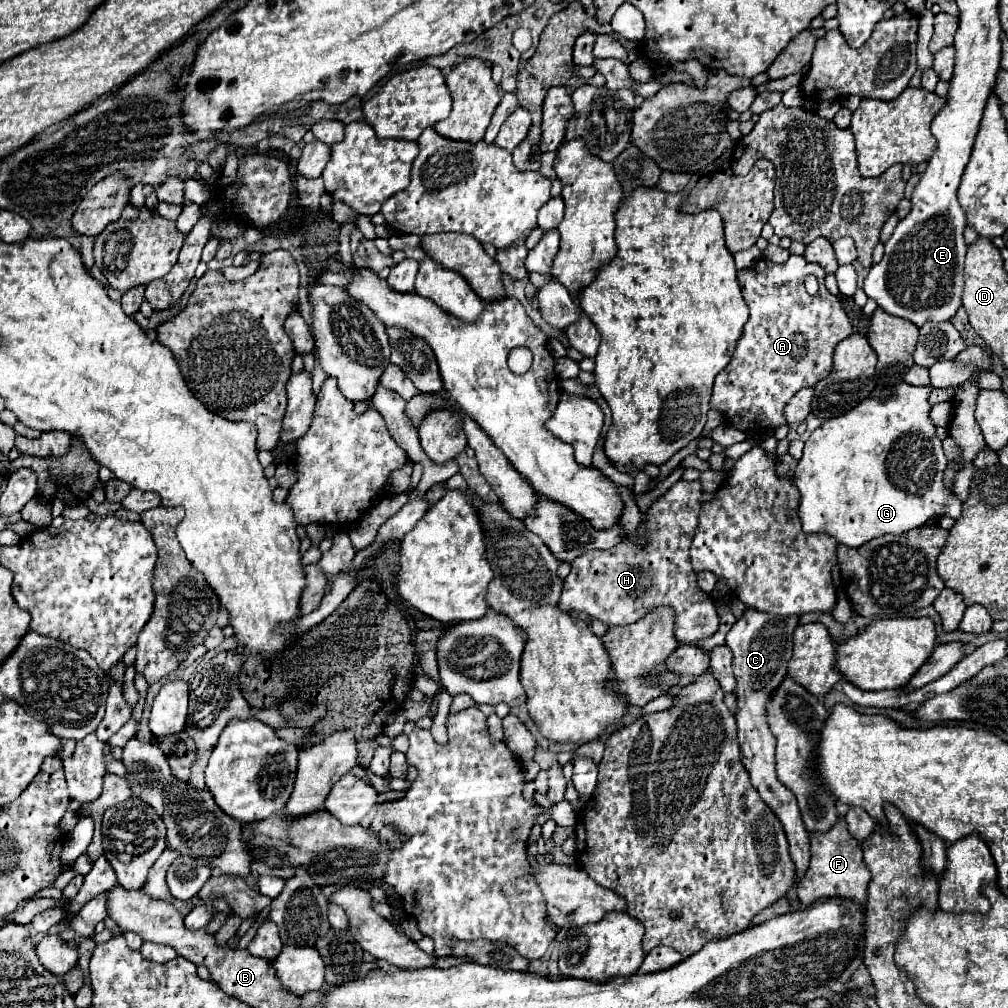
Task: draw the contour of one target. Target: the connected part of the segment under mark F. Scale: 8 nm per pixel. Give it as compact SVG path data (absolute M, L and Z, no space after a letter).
M840 818L840 822L828 834L810 834L810 844L812 844L810 868L808 874L796 886L796 894L800 898L802 908L808 908L820 898L844 898L852 900L854 904L858 902L858 906L864 906L872 874L864 866L862 848L858 840L848 832L844 818Z

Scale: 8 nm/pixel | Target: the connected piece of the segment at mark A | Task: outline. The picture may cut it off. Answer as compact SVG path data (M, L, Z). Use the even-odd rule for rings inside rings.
M790 256L784 264L774 264L768 258L760 258L752 268L738 272L738 282L750 308L750 320L744 326L744 334L730 364L716 376L712 392L712 408L720 408L726 420L738 430L746 434L760 434L762 430L784 426L784 406L788 398L806 386L816 386L832 372L834 348L852 334L852 324L838 298L826 290L824 278L826 272L820 270L820 266L806 262L804 256ZM810 274L814 274L820 284L816 296L810 296L804 288L804 278Z

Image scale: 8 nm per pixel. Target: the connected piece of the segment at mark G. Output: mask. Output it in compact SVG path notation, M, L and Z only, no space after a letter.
M900 382L896 388L892 388L892 394L886 398L886 400L878 400L878 398L866 398L862 400L858 406L854 406L850 412L842 414L840 418L832 418L828 422L824 422L820 428L816 428L810 438L806 440L806 446L804 446L804 456L802 460L798 462L796 466L796 472L794 472L794 484L798 486L802 498L800 498L800 508L798 508L798 516L800 516L800 522L802 522L802 530L806 534L818 534L818 532L826 532L830 536L834 536L840 544L844 546L862 546L874 538L880 538L880 536L886 536L886 534L904 534L912 528L918 528L918 526L924 526L930 518L934 516L950 516L950 518L958 518L960 512L962 512L962 502L960 498L954 494L954 490L950 490L944 482L944 472L948 468L948 460L944 456L944 450L942 450L942 440L936 436L936 426L932 424L930 420L930 402L928 402L928 396L930 396L932 388L930 386L912 386L912 384L906 384L906 382Z

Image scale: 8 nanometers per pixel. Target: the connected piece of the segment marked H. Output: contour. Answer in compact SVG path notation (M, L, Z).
M680 480L660 500L656 500L652 504L652 508L646 512L646 516L642 516L642 518L646 518L648 546L640 548L640 546L632 544L632 538L636 536L636 534L632 534L632 536L626 536L612 550L592 550L588 554L576 558L576 562L572 562L572 572L564 580L560 608L584 612L592 618L602 620L606 626L626 626L626 624L634 624L636 620L640 620L644 614L652 612L654 608L672 606L676 610L676 630L674 632L682 644L694 644L698 640L712 636L718 630L720 616L718 616L710 596L698 588L696 574L690 566L690 554L688 554L694 532L696 532L700 506L702 506L698 500L700 496L702 496L702 490L700 490L698 480L684 482L684 488L682 488L682 480Z

